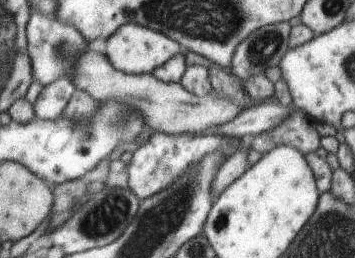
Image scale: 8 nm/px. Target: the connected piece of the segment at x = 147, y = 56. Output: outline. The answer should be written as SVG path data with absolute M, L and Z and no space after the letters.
M136 22L123 23L120 29L107 39L105 51L105 56L115 69L131 74L151 74L153 69L164 65L171 57L185 52L177 41L170 39L165 33L154 31Z

